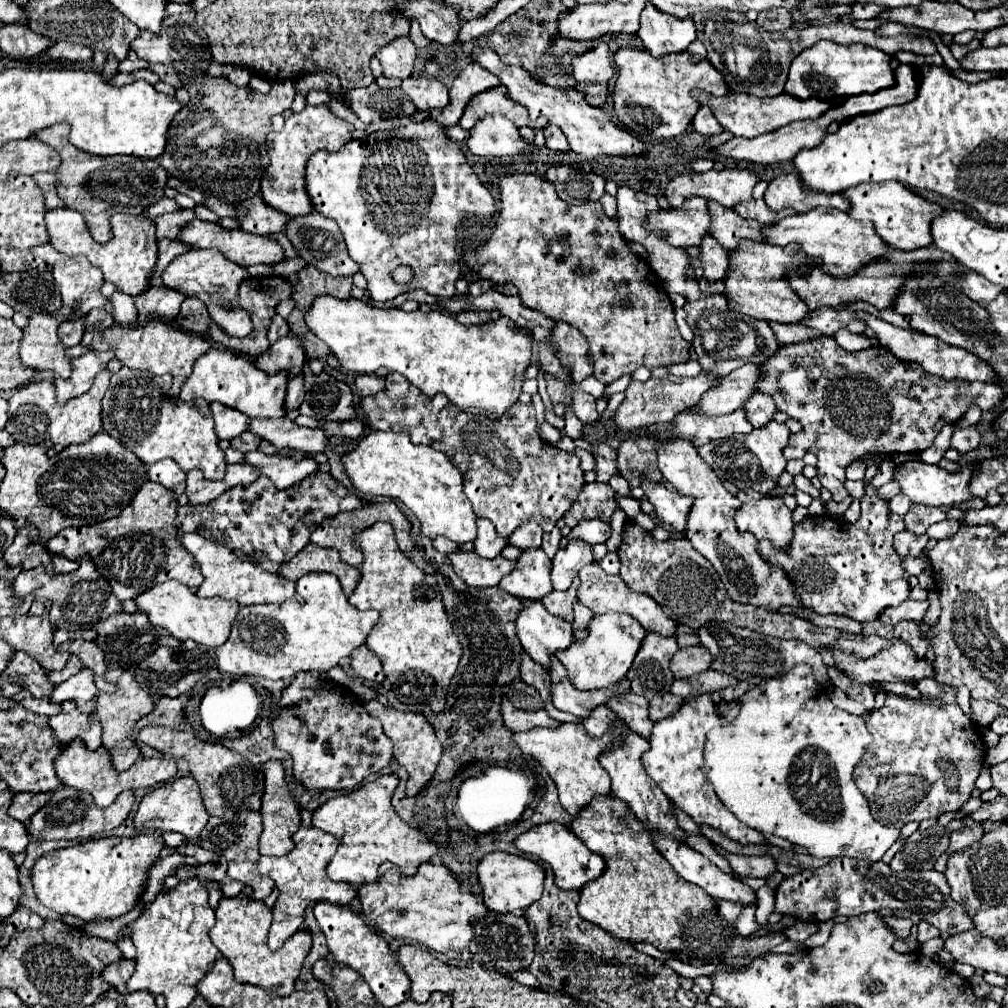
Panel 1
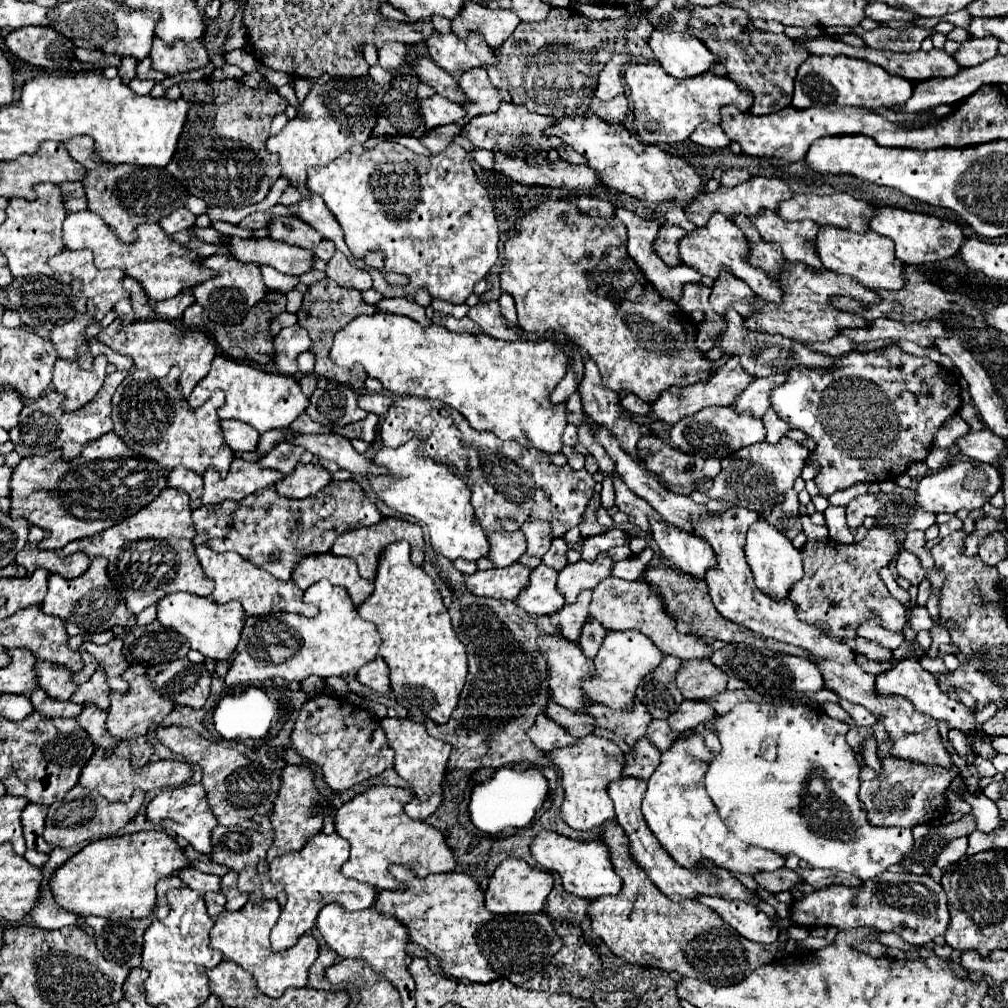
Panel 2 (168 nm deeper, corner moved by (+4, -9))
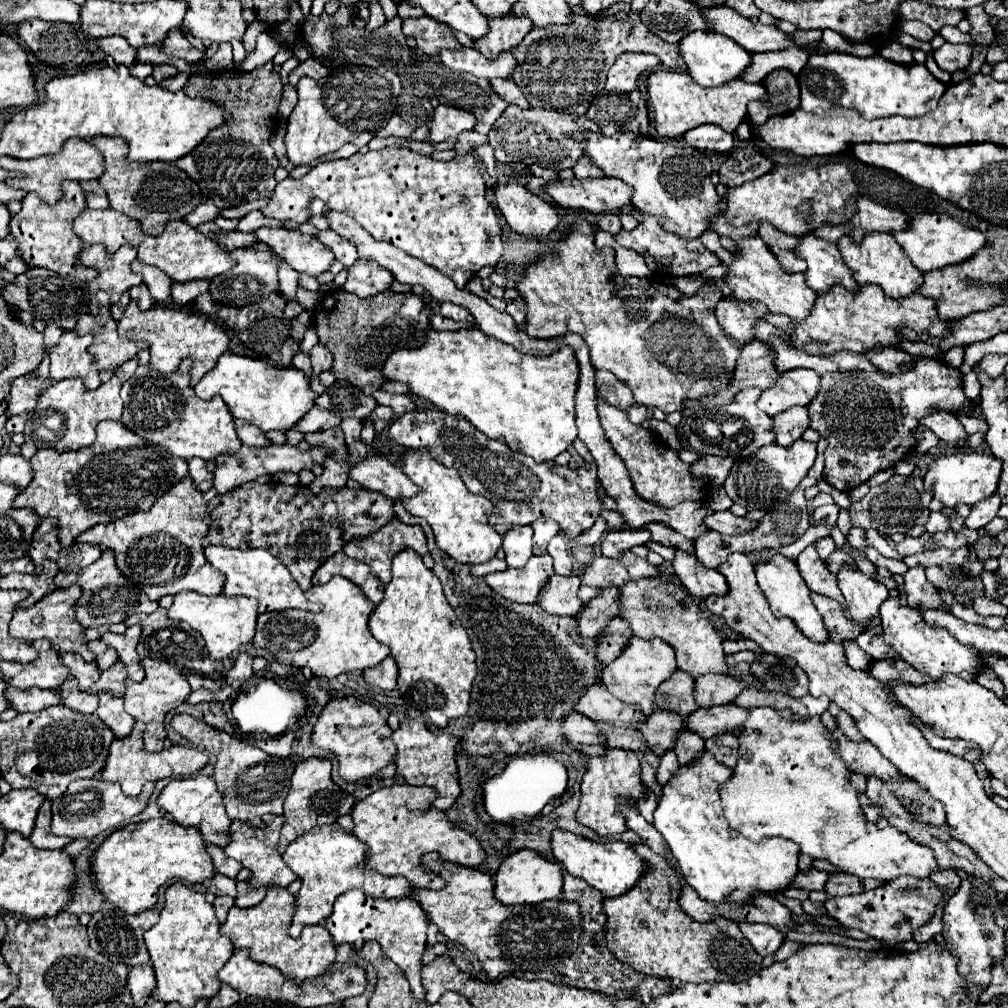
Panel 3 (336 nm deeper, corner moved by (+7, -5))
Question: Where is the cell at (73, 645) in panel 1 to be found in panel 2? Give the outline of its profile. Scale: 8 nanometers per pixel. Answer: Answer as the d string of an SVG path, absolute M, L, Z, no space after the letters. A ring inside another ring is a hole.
M115 638L115 640L111 640L105 646L97 646L93 642L85 642L81 648L87 650L93 658L99 660L101 668L107 672L107 682L109 682L109 686L113 690L119 690L119 692L127 692L129 690L129 684L121 678L121 674L129 668L127 660L121 654L121 648L123 648L123 640L121 638Z

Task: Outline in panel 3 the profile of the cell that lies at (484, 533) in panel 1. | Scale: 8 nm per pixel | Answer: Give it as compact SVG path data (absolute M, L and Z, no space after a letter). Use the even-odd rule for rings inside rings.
M518 526L502 536L502 548L510 568L520 568L532 556L532 528Z

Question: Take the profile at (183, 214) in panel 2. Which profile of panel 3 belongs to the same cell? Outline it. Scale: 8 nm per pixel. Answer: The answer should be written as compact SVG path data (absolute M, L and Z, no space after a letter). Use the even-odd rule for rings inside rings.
M212 200L204 202L204 204L198 204L188 216L184 216L184 222L190 224L190 226L198 226L202 222L208 222L208 220L214 220L218 216L218 208L214 206Z

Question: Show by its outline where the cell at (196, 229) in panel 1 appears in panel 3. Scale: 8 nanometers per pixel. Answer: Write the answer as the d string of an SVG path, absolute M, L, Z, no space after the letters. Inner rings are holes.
M260 228L256 230L260 242L270 246L278 256L284 258L288 266L296 272L306 272L318 276L326 272L334 260L332 252L324 248L316 236L284 230L284 228Z

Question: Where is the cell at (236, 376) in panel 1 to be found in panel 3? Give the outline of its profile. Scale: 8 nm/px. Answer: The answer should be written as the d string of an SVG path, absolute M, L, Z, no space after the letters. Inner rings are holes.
M224 352L216 366L194 386L194 392L202 400L210 400L220 394L234 418L246 420L260 430L282 430L292 428L312 406L316 392L310 390L308 378L296 368L278 368L264 360L252 360L246 356Z

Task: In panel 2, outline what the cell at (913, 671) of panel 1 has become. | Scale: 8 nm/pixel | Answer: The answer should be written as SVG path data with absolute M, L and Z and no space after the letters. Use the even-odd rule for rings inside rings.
M901 660L901 662L895 664L889 672L883 672L883 674L877 676L877 686L875 686L875 688L877 688L879 694L885 694L885 696L889 696L889 694L905 696L905 698L909 698L909 700L915 704L915 708L917 708L919 712L925 712L927 716L931 716L931 718L935 718L935 720L943 720L943 722L949 726L949 730L959 730L959 732L963 732L965 738L967 738L969 748L971 748L977 756L991 760L991 758L997 754L995 748L993 748L993 744L991 744L991 740L977 736L973 696L969 696L969 692L955 692L955 688L949 688L947 692L941 690L937 678L935 678L931 672L923 670L923 666L919 664L919 660Z

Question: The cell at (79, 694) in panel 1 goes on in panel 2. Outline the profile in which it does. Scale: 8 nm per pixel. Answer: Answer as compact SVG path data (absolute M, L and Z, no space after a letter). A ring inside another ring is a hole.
M97 670L93 674L93 678L85 684L79 686L79 690L71 696L71 702L77 702L77 704L97 704L99 708L109 708L109 684L107 684L107 676L105 672Z

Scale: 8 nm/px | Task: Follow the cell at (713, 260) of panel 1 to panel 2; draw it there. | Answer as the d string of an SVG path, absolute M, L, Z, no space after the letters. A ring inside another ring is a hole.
M721 272L719 280L713 284L711 288L711 308L719 314L719 316L725 316L727 310L731 308L733 302L743 302L743 304L751 304L755 300L753 296L755 292L743 284L741 280L729 276L729 272Z

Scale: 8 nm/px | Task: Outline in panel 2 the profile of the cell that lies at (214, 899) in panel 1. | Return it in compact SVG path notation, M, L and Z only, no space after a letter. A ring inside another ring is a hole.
M207 892L205 896L205 902L207 902L207 908L209 908L209 916L215 920L223 910L225 910L225 896L221 892Z

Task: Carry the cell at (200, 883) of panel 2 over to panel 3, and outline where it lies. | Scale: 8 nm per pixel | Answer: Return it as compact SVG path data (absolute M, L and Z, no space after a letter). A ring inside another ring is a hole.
M216 874L210 884L208 884L208 892L214 894L214 896L220 896L220 894L230 894L230 896L236 896L236 880L232 878L226 878L222 874Z

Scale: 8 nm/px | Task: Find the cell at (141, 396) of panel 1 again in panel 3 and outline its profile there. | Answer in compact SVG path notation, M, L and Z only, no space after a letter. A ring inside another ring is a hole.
M182 360L180 368L172 374L160 374L148 366L138 366L134 376L122 384L122 424L140 438L164 448L172 456L180 458L202 458L208 470L214 470L214 458L220 454L234 454L242 446L234 432L234 422L220 396L210 400L198 400L190 386L190 360Z

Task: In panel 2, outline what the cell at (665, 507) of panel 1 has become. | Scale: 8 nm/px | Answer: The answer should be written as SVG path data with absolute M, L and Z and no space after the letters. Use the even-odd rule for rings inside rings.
M651 520L651 528L653 540L657 542L669 566L697 580L705 580L705 572L717 566L713 550L701 536L691 536L673 524L659 524L655 520Z

